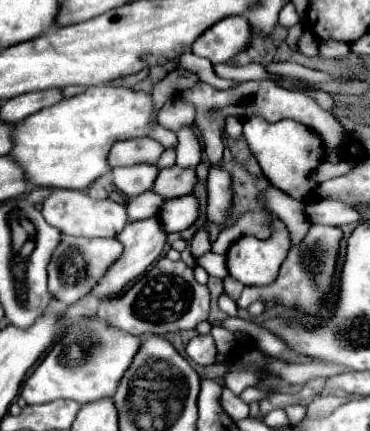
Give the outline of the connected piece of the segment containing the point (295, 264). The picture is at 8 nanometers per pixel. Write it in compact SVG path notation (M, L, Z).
M311 224L303 240L299 244L291 244L287 258L283 260L283 268L277 278L277 284L271 284L265 290L251 290L251 292L245 290L237 302L239 308L247 308L255 300L261 300L261 302L275 300L281 306L301 310L305 316L319 316L319 312L323 310L325 298L333 288L333 276L335 276L341 238L343 238L343 232L337 226Z

